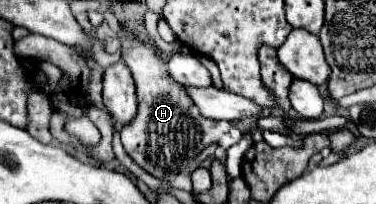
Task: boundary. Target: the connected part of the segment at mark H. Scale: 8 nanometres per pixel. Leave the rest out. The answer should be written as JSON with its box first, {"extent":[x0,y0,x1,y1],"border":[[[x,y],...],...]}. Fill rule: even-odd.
{"extent":[117,22,243,182],"border":[[[121,22],[117,28],[117,36],[121,40],[123,62],[129,66],[135,78],[137,98],[139,98],[139,112],[127,126],[121,128],[121,142],[127,154],[143,170],[147,170],[159,180],[171,182],[185,168],[187,160],[195,158],[209,144],[229,148],[237,140],[241,140],[243,132],[237,130],[233,122],[227,122],[227,120],[217,122],[201,116],[199,108],[193,104],[185,88],[173,78],[169,78],[165,58],[151,42],[145,42],[143,38],[133,36],[131,32],[125,30]]]}

